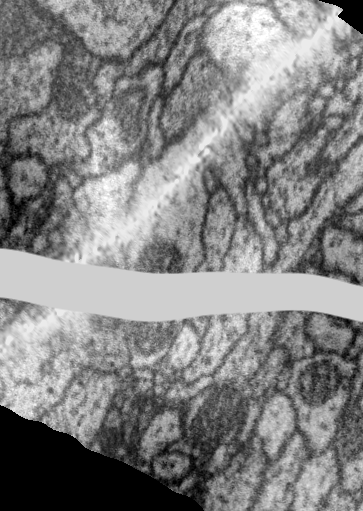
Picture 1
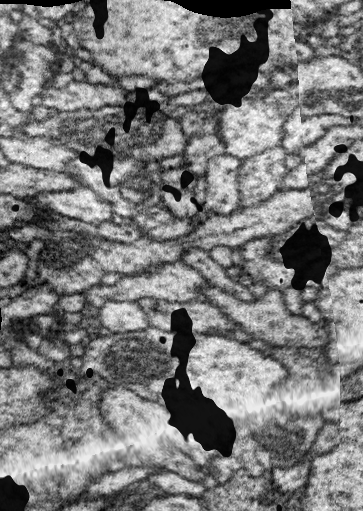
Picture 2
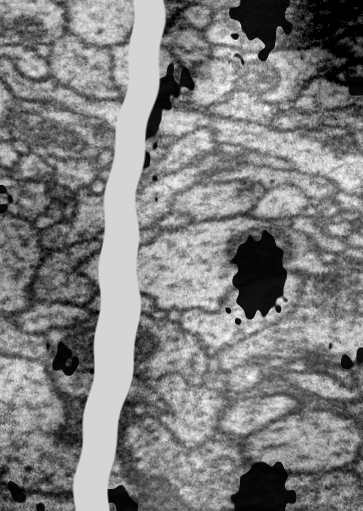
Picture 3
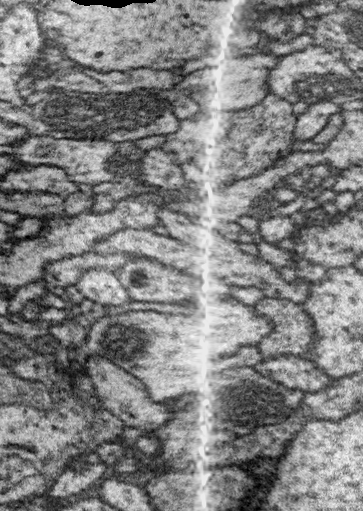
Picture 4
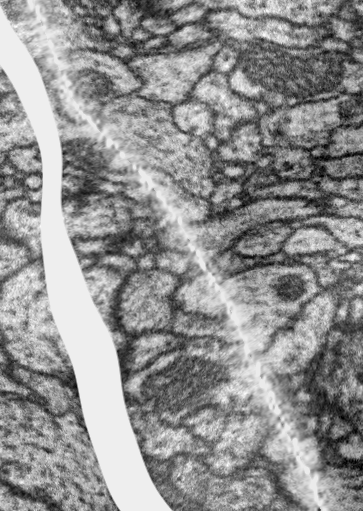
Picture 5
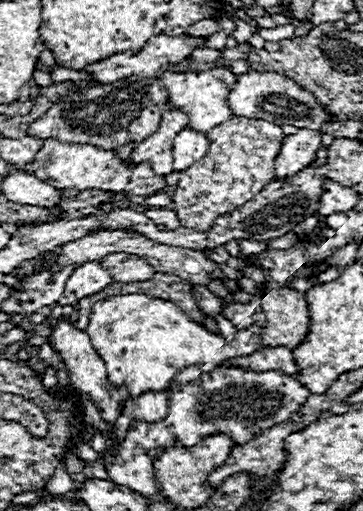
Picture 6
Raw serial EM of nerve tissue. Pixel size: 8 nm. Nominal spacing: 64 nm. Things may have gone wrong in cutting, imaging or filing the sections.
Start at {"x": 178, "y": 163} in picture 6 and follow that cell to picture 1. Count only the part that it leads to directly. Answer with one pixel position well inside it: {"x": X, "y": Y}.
{"x": 343, "y": 252}

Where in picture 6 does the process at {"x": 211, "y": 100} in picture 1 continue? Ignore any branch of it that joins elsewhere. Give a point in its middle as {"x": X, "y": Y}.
{"x": 287, "y": 314}

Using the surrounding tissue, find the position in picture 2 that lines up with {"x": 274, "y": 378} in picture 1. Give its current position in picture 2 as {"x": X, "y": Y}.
{"x": 131, "y": 223}

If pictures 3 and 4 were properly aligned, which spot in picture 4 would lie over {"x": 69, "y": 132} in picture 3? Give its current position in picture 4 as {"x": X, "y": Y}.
{"x": 277, "y": 188}

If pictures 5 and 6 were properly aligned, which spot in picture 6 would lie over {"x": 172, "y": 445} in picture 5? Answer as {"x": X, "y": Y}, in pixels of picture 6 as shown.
{"x": 257, "y": 456}

